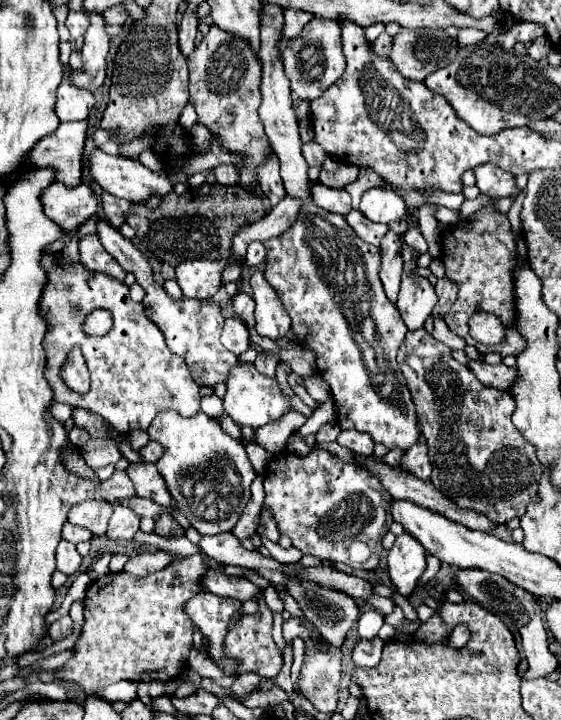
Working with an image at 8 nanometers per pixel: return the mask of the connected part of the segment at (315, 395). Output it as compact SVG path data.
M318 373L306 377L306 391L310 393L310 397L314 401L326 401L330 397L330 387L324 383L324 379L320 379Z

